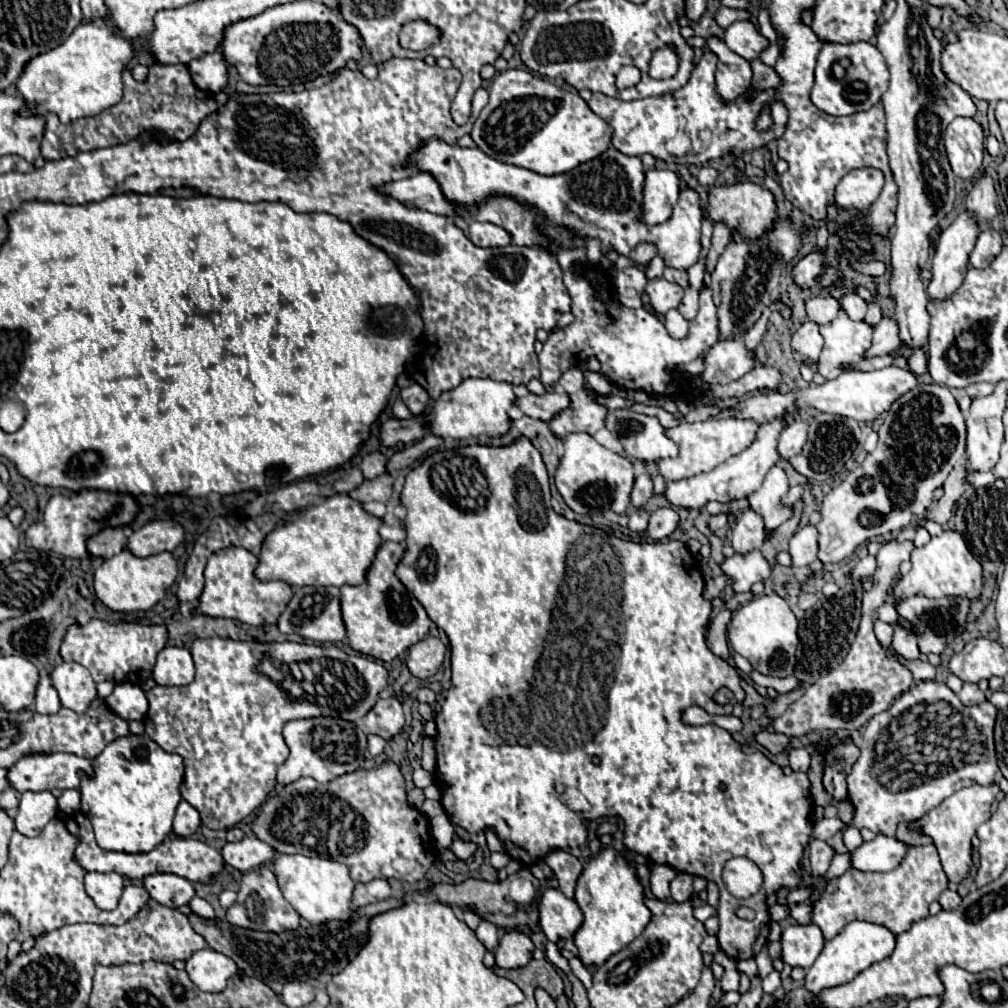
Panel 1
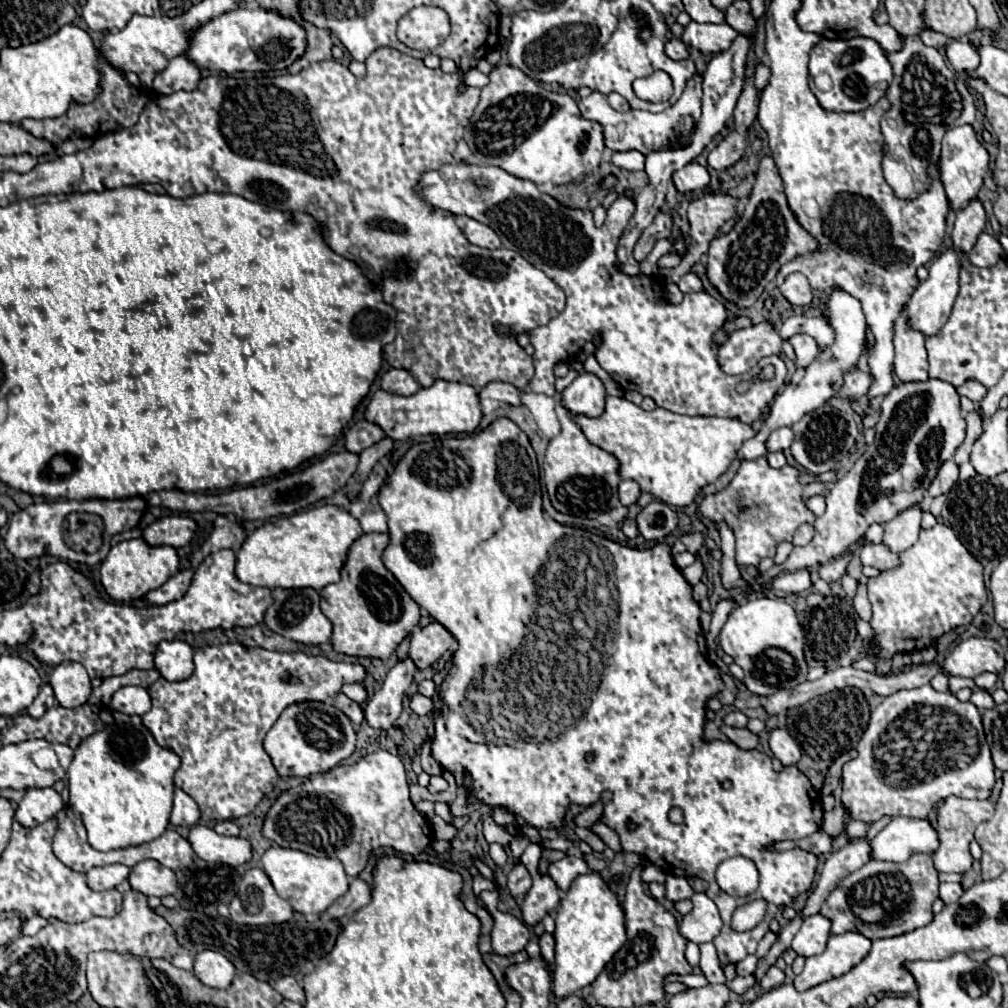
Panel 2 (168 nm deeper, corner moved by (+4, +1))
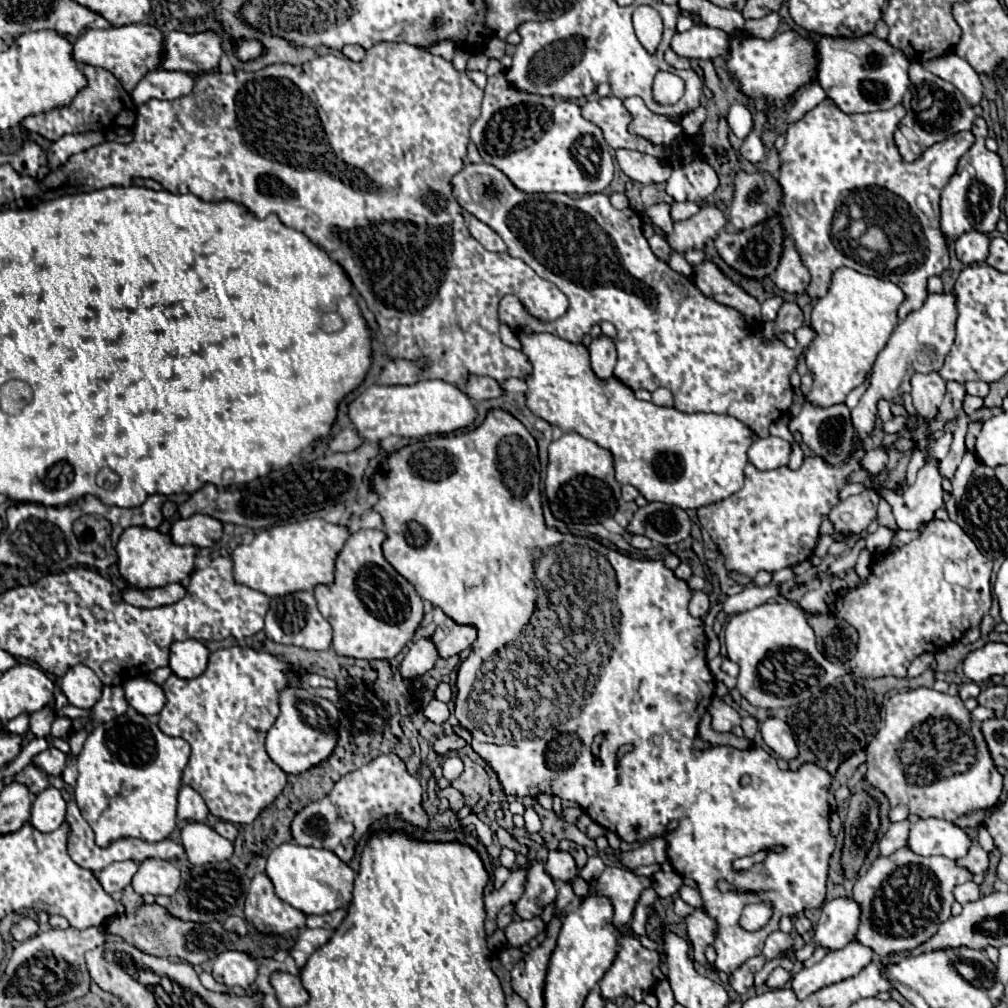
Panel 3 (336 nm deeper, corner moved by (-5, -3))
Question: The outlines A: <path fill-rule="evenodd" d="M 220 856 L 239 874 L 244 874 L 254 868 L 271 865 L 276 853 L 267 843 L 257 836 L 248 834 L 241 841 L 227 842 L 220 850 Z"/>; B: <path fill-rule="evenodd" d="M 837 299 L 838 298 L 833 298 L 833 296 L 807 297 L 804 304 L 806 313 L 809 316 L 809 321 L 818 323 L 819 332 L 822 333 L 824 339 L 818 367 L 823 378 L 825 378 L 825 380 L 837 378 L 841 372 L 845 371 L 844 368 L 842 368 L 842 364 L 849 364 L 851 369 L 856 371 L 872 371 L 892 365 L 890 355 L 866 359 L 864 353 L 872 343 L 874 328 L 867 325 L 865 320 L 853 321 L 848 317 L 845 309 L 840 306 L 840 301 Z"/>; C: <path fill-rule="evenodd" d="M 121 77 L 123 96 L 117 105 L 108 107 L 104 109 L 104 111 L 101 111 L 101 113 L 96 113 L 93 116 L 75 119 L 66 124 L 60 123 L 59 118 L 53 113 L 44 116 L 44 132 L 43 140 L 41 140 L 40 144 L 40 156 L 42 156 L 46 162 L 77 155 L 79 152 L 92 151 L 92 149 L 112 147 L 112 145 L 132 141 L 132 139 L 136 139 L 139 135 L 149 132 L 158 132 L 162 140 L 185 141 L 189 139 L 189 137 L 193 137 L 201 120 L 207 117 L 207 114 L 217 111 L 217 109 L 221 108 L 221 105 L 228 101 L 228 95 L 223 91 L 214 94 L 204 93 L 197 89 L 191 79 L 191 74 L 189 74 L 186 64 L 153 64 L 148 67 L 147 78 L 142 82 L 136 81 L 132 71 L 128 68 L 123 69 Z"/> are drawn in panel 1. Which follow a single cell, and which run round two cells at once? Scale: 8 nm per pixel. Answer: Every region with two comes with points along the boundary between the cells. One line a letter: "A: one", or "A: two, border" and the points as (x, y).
A: one
B: two, border (840, 306), (830, 321), (818, 325)
C: one

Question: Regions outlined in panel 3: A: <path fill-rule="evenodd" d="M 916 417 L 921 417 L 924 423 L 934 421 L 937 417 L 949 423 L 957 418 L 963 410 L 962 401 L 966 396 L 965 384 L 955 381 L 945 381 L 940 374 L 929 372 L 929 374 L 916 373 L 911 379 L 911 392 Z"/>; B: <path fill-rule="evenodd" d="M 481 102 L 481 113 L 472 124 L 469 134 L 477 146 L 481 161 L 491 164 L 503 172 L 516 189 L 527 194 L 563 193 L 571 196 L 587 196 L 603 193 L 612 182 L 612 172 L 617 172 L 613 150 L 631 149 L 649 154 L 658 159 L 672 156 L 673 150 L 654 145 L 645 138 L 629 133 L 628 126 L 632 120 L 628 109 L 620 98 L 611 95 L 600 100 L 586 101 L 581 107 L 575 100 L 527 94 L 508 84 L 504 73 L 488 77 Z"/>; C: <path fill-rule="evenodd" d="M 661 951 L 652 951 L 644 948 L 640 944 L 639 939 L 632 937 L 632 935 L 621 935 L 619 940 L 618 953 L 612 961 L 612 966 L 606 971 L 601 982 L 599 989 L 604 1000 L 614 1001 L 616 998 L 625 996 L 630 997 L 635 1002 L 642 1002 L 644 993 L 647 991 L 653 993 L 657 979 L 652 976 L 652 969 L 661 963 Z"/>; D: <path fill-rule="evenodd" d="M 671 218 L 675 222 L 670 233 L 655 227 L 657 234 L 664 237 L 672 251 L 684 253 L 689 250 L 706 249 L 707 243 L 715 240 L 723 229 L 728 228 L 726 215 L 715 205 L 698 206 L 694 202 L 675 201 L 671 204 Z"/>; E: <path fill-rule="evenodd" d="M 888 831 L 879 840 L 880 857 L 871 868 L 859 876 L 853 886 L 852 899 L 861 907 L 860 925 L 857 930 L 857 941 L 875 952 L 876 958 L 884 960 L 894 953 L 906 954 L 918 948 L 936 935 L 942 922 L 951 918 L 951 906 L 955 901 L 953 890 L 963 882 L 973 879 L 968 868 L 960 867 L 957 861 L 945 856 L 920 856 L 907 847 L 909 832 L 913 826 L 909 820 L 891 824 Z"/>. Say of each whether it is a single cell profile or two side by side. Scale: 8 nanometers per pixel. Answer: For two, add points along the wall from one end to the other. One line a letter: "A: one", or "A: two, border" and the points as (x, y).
A: two, border (946, 381), (944, 395), (936, 413), (937, 416)
B: two, border (581, 107), (581, 115), (599, 129), (603, 139), (612, 151)
C: one
D: two, border (701, 207), (694, 214), (675, 223)
E: two, border (906, 847), (900, 847), (888, 855), (880, 855)

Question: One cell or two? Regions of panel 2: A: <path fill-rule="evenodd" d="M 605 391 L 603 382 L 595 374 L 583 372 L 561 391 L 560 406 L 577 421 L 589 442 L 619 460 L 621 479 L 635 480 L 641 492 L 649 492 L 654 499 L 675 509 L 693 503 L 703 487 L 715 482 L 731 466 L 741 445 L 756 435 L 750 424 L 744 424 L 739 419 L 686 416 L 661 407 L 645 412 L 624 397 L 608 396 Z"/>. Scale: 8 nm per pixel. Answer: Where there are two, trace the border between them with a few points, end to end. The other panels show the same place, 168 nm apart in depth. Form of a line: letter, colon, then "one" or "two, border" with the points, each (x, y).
A: two, border (608, 396), (605, 399), (602, 412), (597, 417), (577, 415), (574, 418)

